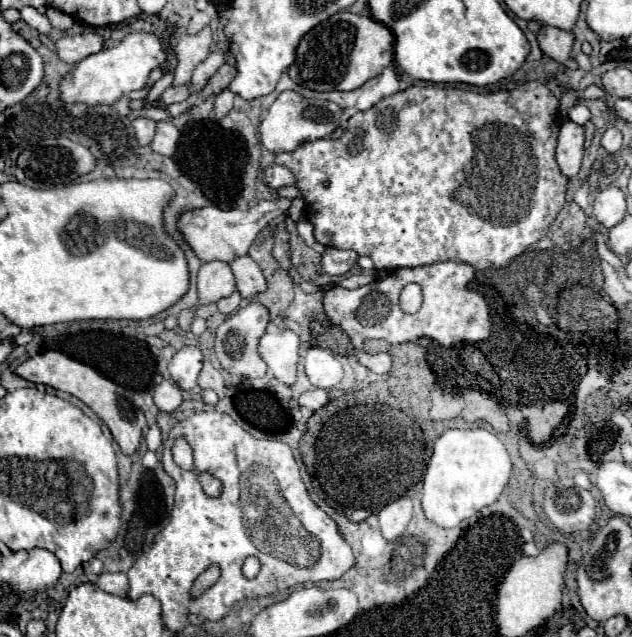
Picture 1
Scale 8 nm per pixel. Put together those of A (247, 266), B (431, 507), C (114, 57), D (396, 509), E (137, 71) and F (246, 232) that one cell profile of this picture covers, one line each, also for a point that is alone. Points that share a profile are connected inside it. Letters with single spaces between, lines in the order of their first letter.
A
B
C E
D
F

